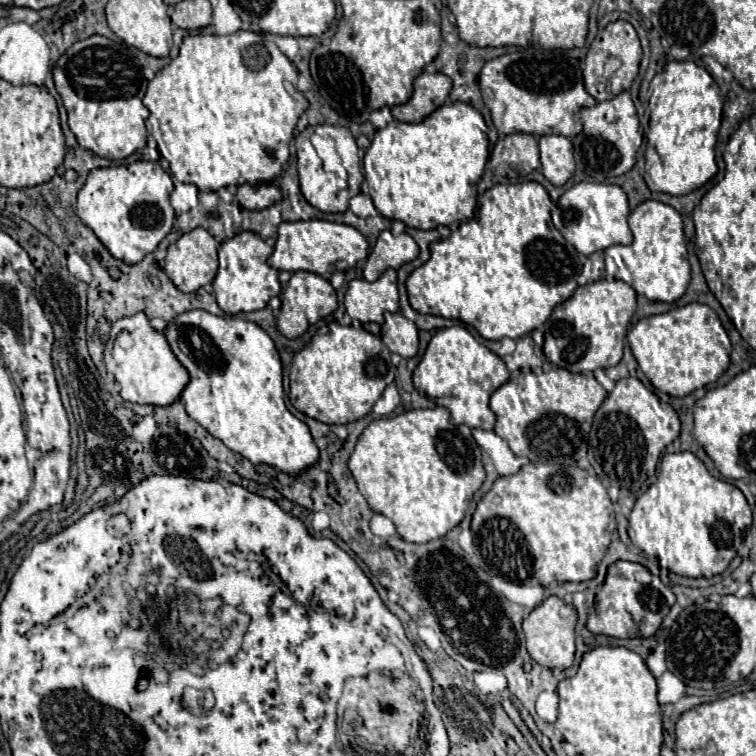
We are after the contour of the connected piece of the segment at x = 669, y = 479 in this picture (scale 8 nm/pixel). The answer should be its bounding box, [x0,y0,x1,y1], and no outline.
[628,451,752,577]

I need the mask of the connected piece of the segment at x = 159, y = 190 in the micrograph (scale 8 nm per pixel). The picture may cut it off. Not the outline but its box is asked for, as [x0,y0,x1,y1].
[76,161,176,265]

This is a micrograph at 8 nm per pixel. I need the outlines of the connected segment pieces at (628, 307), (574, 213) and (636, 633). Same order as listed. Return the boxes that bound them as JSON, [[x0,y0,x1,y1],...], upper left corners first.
[[544,279,636,373],[554,181,632,256],[588,561,674,639]]

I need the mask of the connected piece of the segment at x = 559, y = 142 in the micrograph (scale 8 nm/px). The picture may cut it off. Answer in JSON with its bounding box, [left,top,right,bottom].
[538,135,574,187]

